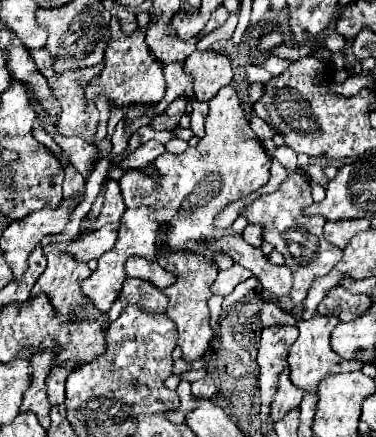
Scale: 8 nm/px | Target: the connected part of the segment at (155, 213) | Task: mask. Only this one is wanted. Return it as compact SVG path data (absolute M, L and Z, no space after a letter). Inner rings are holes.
M232 86L222 88L212 100L208 100L208 106L210 112L206 120L206 134L198 142L198 146L188 148L182 154L160 154L152 162L152 172L156 172L158 164L158 176L146 170L128 170L120 178L118 184L124 196L126 212L120 220L122 228L118 232L118 244L110 252L100 256L96 272L80 284L84 296L92 300L100 312L108 312L112 302L118 298L122 282L126 280L124 262L130 256L156 260L156 244L166 242L170 248L188 248L202 252L208 260L214 260L214 250L232 256L234 262L242 264L260 278L262 286L276 296L278 306L284 312L292 314L294 302L290 298L290 290L294 280L290 268L270 264L262 250L246 244L240 234L234 234L230 228L212 228L212 220L226 204L256 192L268 182L272 158L266 154L262 142L250 128L250 122L246 120L244 108L240 106L238 94ZM160 224L168 224L166 236L160 236ZM212 242L216 242L216 246L212 246Z

